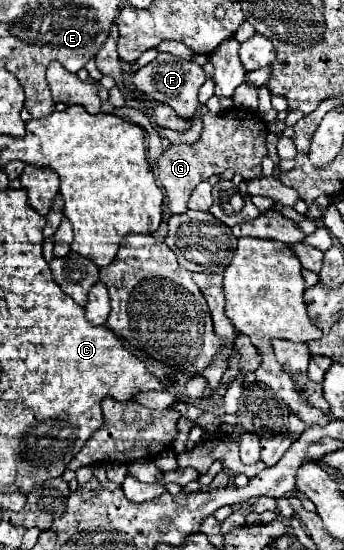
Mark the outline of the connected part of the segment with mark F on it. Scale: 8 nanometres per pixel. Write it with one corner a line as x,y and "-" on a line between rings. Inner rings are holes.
166,56
166,58
156,58
150,64
146,64
144,68
140,68
138,72
134,72
130,76
130,82
134,84
134,88
140,94
148,96
150,100
168,102
168,106
172,106
178,116
192,118
196,108
198,108
198,90
206,82
206,76
198,64
192,64
188,60
182,60
182,58

